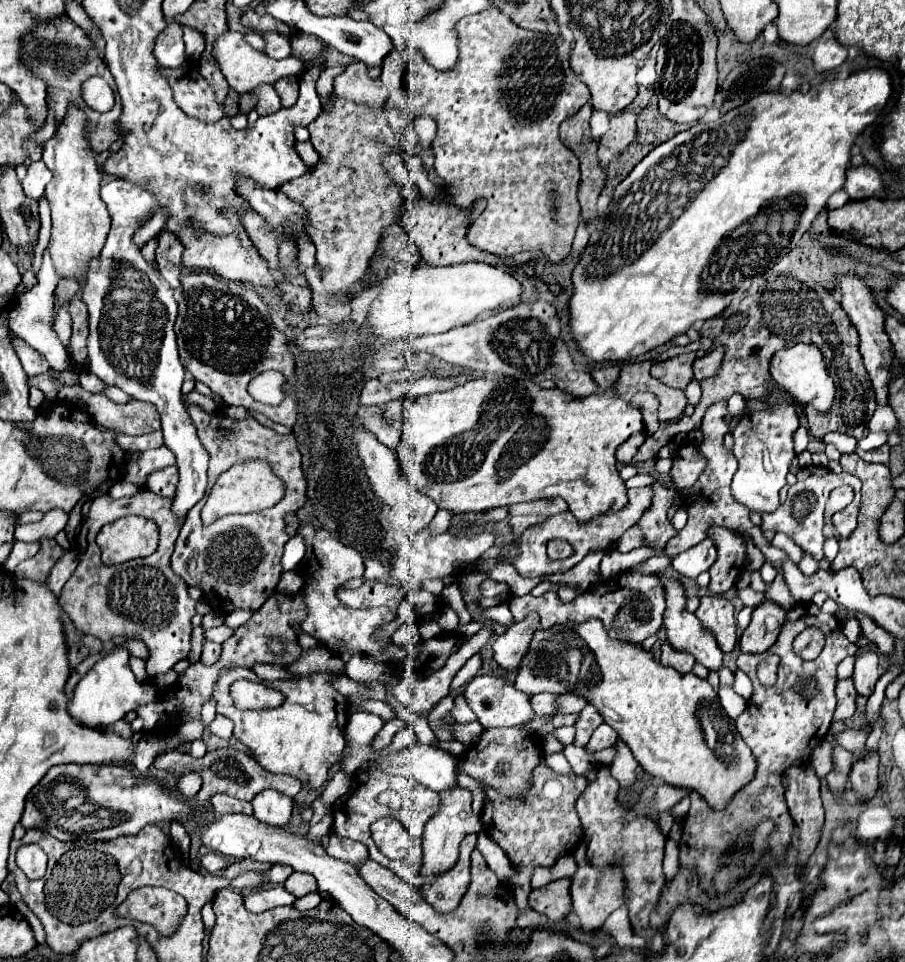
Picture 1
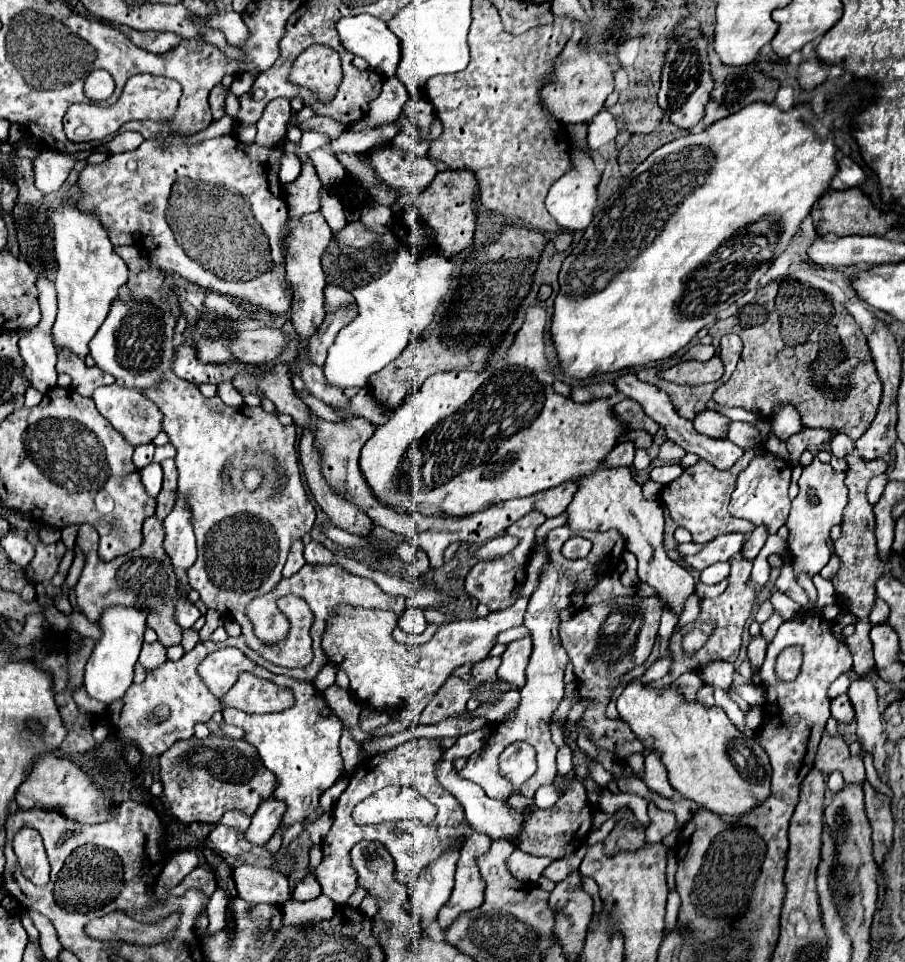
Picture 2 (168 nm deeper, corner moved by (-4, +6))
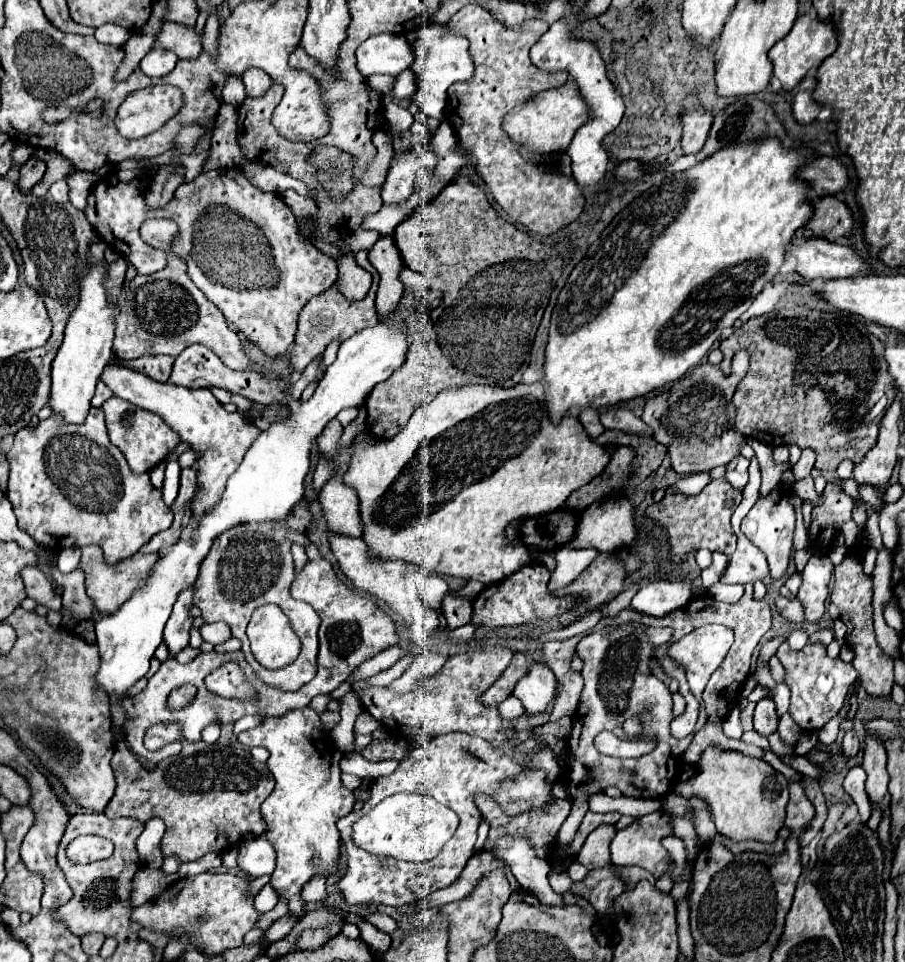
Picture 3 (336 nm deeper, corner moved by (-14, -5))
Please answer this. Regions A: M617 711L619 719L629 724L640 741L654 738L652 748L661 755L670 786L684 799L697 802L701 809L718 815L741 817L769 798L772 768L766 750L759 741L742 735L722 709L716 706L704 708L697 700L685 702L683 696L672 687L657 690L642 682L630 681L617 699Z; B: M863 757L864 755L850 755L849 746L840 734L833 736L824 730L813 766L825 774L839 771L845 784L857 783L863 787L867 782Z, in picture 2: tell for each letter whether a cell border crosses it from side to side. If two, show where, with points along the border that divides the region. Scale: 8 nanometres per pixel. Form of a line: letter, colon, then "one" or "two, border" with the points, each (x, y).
A: one
B: one

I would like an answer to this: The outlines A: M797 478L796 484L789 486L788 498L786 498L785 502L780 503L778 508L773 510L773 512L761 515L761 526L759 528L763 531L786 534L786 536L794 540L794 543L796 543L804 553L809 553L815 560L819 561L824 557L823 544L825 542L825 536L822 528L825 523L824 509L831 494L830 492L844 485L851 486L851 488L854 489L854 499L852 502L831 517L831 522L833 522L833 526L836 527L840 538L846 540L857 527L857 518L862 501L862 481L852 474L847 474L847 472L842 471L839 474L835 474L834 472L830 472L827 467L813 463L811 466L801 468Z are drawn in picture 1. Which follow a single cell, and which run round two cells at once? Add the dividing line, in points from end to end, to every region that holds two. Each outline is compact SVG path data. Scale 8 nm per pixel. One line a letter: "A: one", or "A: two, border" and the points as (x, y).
A: one

